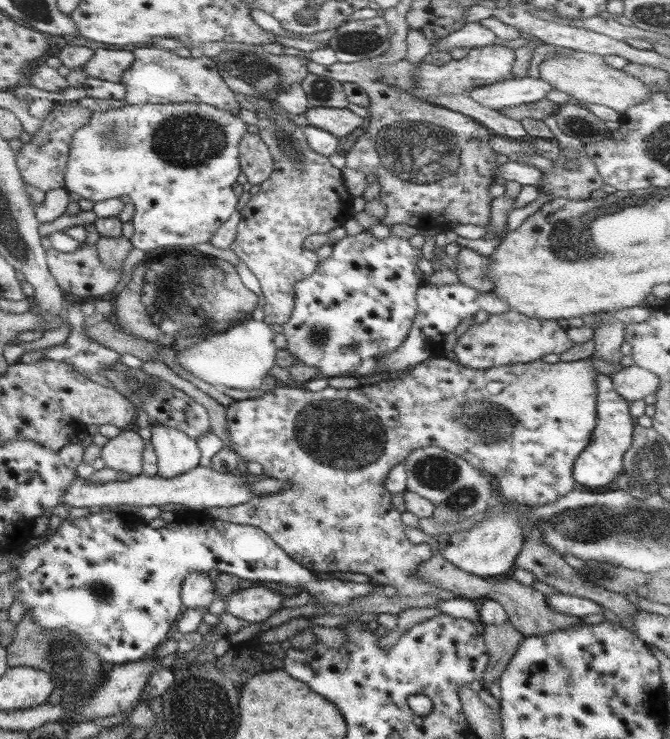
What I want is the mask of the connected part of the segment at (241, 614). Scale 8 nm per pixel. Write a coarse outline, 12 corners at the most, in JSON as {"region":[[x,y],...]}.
{"region":[[261,586],[233,592],[225,612],[261,624],[278,612],[280,594]]}

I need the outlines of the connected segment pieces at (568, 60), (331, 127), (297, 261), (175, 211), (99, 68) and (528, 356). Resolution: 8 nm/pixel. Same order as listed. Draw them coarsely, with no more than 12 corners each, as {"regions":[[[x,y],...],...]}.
{"regions":[[[585,52],[553,54],[538,78],[621,116],[652,94]],[[308,107],[308,126],[347,137],[364,118],[346,108]],[[261,109],[272,174],[229,250],[257,278],[265,324],[289,320],[302,248],[353,216],[340,170],[303,128]],[[209,104],[90,112],[66,192],[129,196],[144,254],[235,212],[246,125]],[[98,48],[82,66],[86,76],[121,82],[135,61],[127,50]],[[489,315],[456,338],[473,370],[525,364],[572,347],[557,321]]]}

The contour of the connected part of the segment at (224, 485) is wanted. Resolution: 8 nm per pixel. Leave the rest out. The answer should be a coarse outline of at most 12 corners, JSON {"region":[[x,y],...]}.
{"region":[[195,466],[175,478],[143,473],[91,483],[75,476],[63,504],[75,508],[183,504],[230,507],[251,482]]}

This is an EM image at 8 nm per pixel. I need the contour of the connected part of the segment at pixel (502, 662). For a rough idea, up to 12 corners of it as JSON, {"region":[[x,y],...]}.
{"region":[[509,622],[480,627],[488,662],[480,682],[486,688],[524,638]]}

